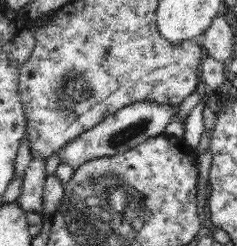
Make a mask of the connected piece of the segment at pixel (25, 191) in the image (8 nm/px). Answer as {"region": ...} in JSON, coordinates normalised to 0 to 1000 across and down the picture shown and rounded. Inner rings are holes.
{"region":[[[135,646],[80,736],[93,780],[68,809],[76,841],[110,862],[177,862],[177,780],[198,715],[190,650]]]}

